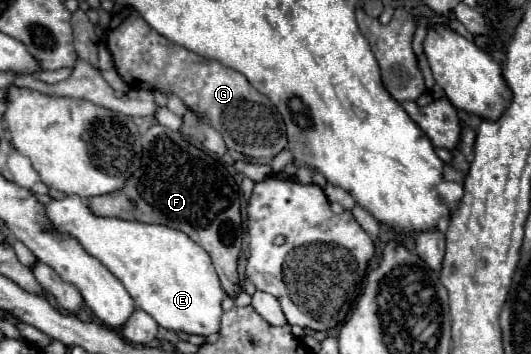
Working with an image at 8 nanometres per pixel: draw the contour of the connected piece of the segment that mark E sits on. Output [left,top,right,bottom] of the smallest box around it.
[45,196,225,338]

